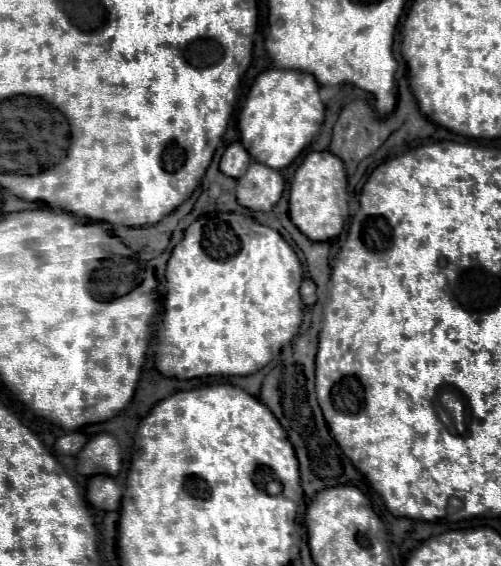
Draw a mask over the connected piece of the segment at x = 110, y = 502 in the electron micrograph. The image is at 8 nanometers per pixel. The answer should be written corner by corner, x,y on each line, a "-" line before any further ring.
93,476
87,486
87,500
91,506
101,510
119,510
121,506
121,488
111,476

